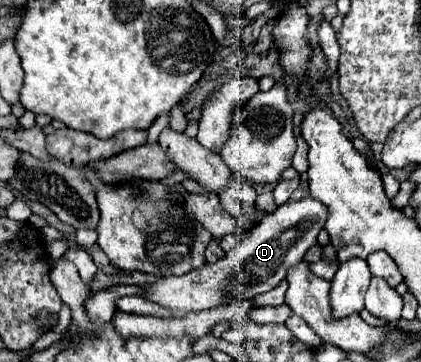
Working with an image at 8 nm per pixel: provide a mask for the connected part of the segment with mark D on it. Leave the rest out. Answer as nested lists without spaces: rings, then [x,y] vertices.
[[[306,196],[302,200],[288,200],[286,204],[278,206],[276,212],[264,216],[236,250],[228,252],[214,264],[204,264],[204,268],[200,270],[192,270],[184,276],[166,276],[152,286],[144,286],[146,298],[170,310],[196,312],[268,292],[286,278],[288,268],[300,264],[304,254],[318,244],[318,234],[324,228],[326,220],[328,206],[320,204],[312,196]]]

